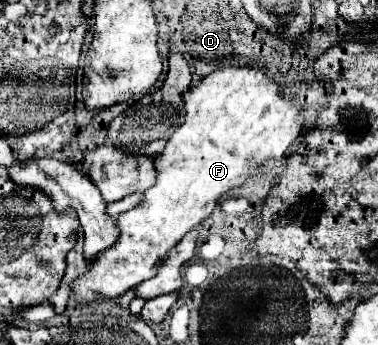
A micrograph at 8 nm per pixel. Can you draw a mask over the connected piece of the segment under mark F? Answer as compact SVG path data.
M258 62L246 66L230 66L226 70L208 74L182 94L182 102L186 108L186 118L184 124L178 126L170 136L164 152L156 158L156 184L144 192L144 202L138 208L118 216L118 242L112 248L100 252L90 268L72 284L78 304L90 304L96 302L96 298L116 298L140 282L156 276L170 248L174 248L186 232L210 216L220 200L224 200L232 190L240 188L248 176L254 176L260 170L260 166L264 166L268 160L284 158L288 148L306 128L302 116L304 102L286 98L282 94L280 82L270 76L264 66L258 66Z

